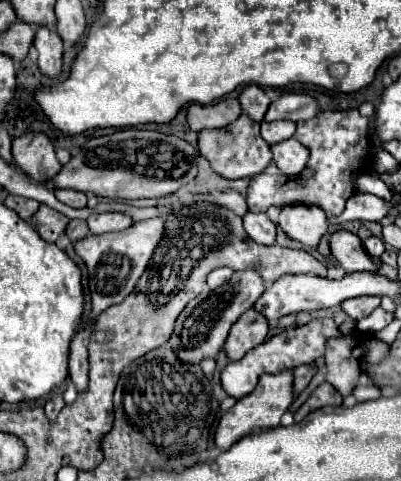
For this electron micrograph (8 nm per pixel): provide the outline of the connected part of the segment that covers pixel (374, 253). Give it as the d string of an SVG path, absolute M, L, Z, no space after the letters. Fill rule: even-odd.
M369 237L363 241L363 245L371 257L381 257L381 253L385 251L385 243L379 237Z

